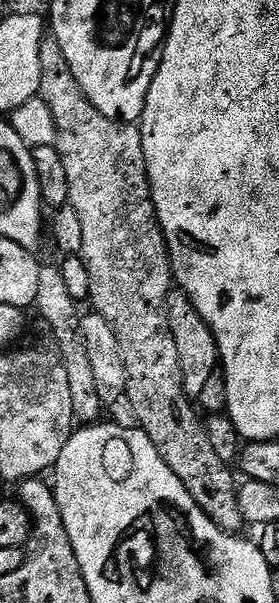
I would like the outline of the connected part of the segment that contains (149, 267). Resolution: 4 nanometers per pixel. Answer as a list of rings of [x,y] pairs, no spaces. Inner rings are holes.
[[[54,35],[44,36],[41,43],[41,83],[37,95],[46,103],[49,111],[53,111],[53,119],[57,123],[57,139],[54,146],[55,150],[61,155],[61,163],[65,163],[65,176],[69,178],[69,195],[67,199],[73,207],[73,211],[77,211],[77,215],[81,219],[81,247],[83,248],[81,256],[85,267],[89,271],[89,291],[91,292],[89,305],[94,312],[103,316],[105,323],[109,323],[109,327],[113,327],[113,335],[117,335],[117,343],[121,343],[121,360],[125,362],[125,379],[127,380],[125,401],[126,404],[131,404],[131,409],[135,412],[134,424],[142,429],[145,435],[149,435],[153,447],[157,447],[157,455],[161,455],[161,459],[165,459],[165,463],[169,463],[169,471],[173,471],[173,475],[177,475],[177,479],[181,479],[181,483],[185,483],[185,491],[189,491],[193,501],[227,533],[238,534],[243,531],[245,522],[239,507],[237,480],[235,481],[236,474],[234,472],[231,474],[229,465],[213,451],[213,446],[209,443],[209,437],[204,429],[204,422],[201,420],[192,398],[185,395],[185,387],[181,383],[181,359],[177,359],[177,343],[173,339],[173,331],[169,331],[169,319],[167,318],[167,296],[170,295],[173,288],[171,257],[167,254],[165,235],[159,226],[159,220],[155,214],[155,204],[151,198],[151,184],[145,167],[143,136],[139,130],[139,125],[109,119],[105,115],[101,115],[101,111],[97,111],[97,107],[93,107],[93,103],[89,103],[89,99],[81,91],[81,83],[77,83],[77,75],[73,75],[73,67],[69,67],[69,59],[65,59],[65,51],[61,51],[61,43],[57,43]]]

